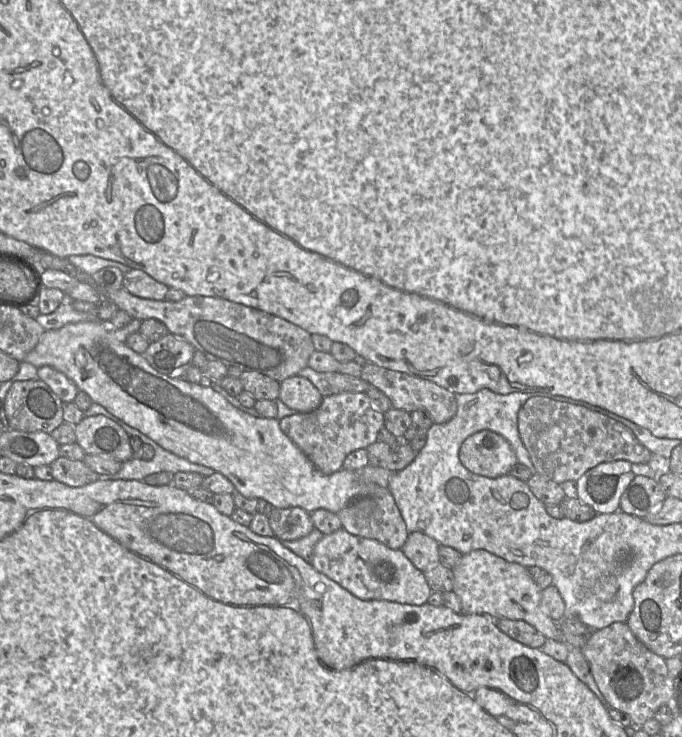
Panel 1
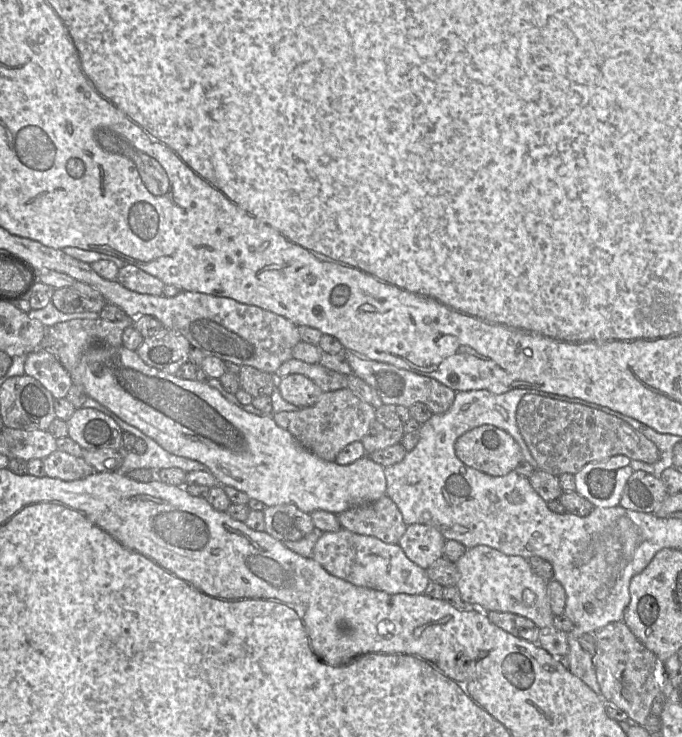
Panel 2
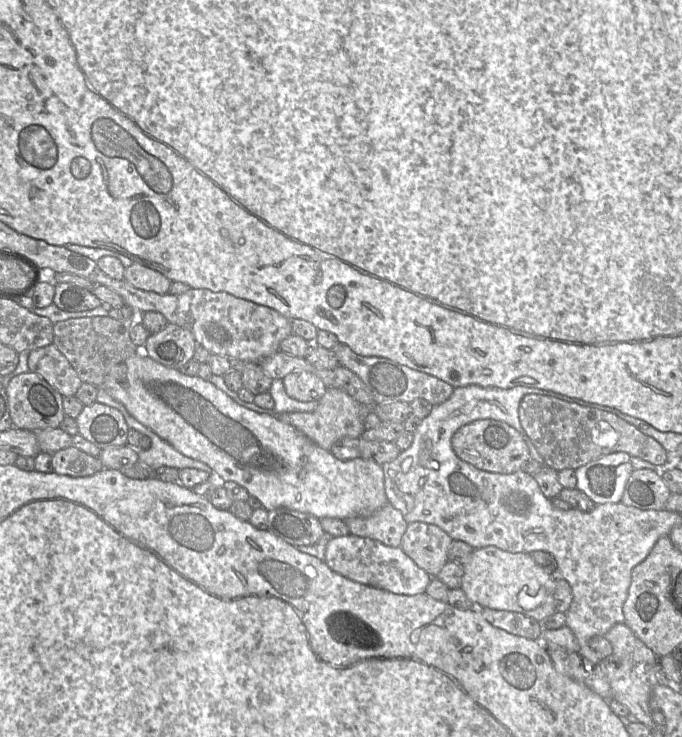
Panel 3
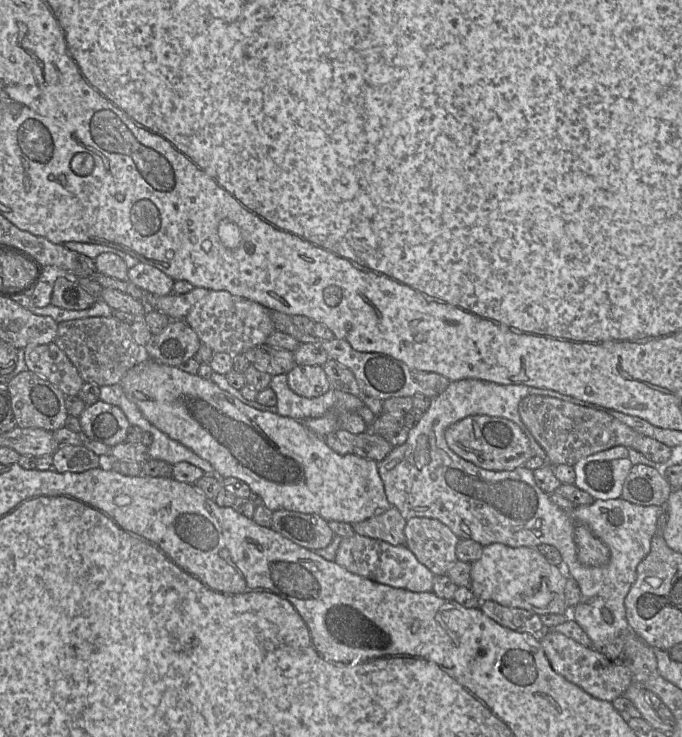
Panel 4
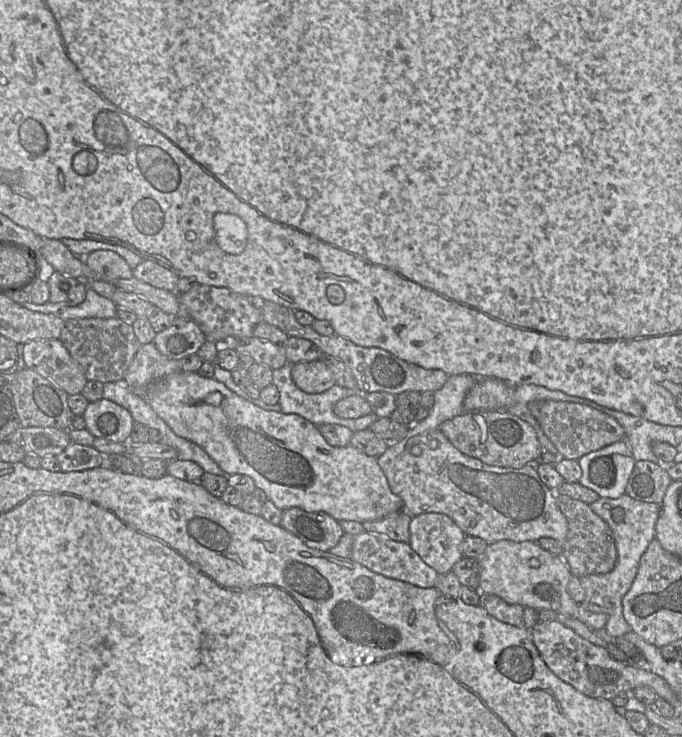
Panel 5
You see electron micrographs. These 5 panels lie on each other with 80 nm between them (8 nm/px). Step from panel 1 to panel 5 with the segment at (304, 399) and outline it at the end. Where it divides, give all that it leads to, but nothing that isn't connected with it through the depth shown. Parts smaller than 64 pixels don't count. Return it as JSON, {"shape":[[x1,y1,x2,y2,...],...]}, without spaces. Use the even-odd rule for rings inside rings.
{"shape":[[321,360,292,364,291,376,300,390,310,394,325,392,336,384,332,371]]}

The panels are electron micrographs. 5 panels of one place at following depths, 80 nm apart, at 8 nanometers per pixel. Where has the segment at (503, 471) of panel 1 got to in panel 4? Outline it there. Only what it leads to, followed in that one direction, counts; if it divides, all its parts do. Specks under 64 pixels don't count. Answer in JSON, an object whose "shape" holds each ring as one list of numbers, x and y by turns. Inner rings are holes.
{"shape":[[468,416,451,424,444,435,449,448,454,453,485,470,514,470,535,456,526,434,516,423,503,417]]}

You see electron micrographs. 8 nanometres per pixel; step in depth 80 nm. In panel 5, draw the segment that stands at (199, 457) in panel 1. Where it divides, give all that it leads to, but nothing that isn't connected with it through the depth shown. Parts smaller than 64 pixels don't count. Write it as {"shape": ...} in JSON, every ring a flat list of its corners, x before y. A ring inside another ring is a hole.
{"shape":[[177,372,156,381,147,388,144,397,151,406,152,410,173,430,176,435,201,447,226,474,243,474,252,478,256,487,263,490,268,499,281,510,297,507,306,512,326,513,338,522,356,521,360,523,376,521,392,513,403,510,402,499,391,491,388,480,380,468,376,457,368,456,351,445,344,447,331,446,324,439,319,431,319,428,300,415,263,410,236,395,222,382,213,378,202,377,197,372]]}

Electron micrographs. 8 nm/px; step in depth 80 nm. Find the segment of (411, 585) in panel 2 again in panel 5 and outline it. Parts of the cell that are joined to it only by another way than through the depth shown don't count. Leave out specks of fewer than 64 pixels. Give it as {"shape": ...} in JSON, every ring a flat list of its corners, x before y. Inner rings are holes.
{"shape":[[364,531,354,536,351,560,387,578,400,580,421,588,435,586,438,573,427,565,408,542,398,542,385,536]]}

